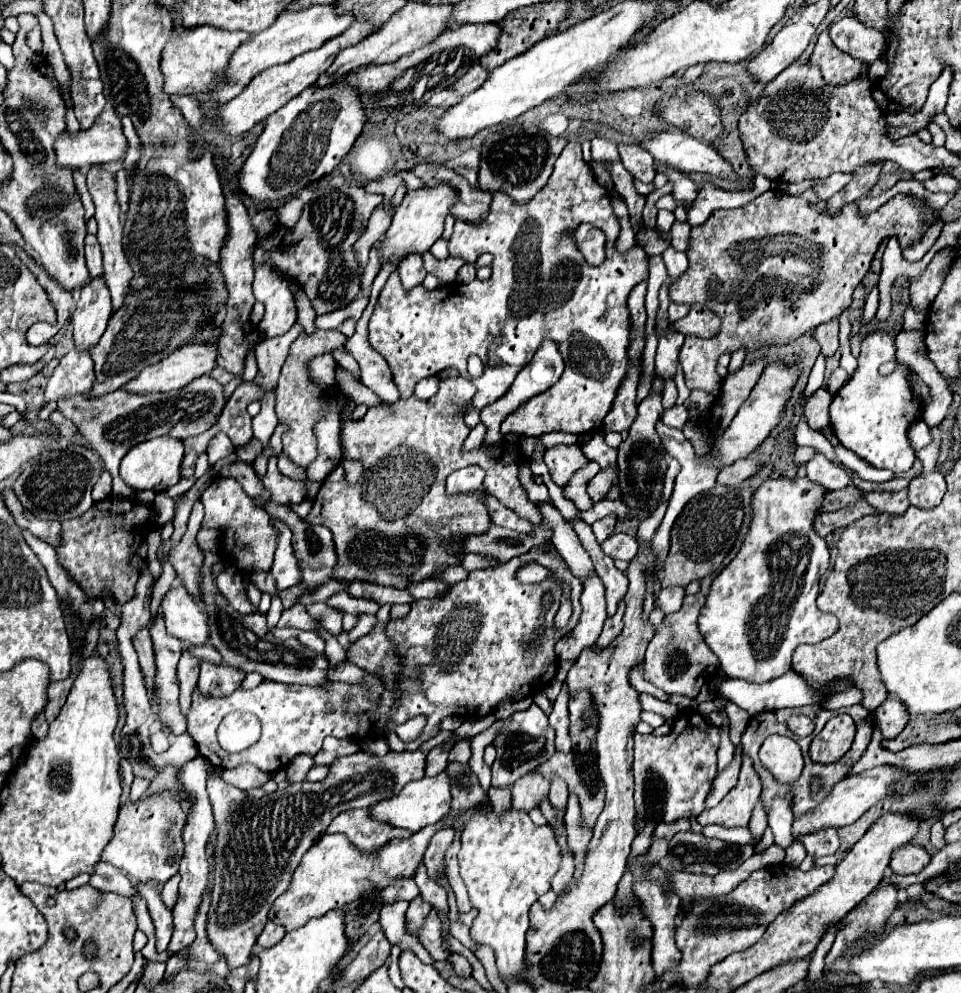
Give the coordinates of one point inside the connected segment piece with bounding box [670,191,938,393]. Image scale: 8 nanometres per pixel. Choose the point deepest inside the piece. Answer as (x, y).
(772, 269)

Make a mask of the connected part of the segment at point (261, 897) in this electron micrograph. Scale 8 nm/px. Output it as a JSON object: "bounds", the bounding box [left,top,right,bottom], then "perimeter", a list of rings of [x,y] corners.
{"bounds":[208,731,452,969],"perimeter":[[[438,731],[436,737],[422,743],[416,751],[388,751],[384,757],[370,755],[368,751],[338,757],[330,765],[330,773],[324,781],[292,783],[288,789],[280,787],[262,799],[246,797],[244,791],[222,781],[220,769],[210,767],[208,797],[214,807],[218,841],[214,855],[214,889],[208,911],[208,937],[230,969],[250,963],[252,949],[268,921],[272,903],[288,889],[302,855],[316,843],[320,833],[328,829],[330,821],[342,811],[390,799],[398,795],[406,783],[422,779],[426,755],[450,737],[452,731]]]}

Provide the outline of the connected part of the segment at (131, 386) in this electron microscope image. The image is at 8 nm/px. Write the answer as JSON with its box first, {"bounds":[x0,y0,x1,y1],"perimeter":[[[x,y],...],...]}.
{"bounds":[122,343,218,395],"perimeter":[[[194,343],[194,345],[182,345],[176,351],[172,351],[170,355],[166,355],[166,359],[162,359],[160,363],[148,365],[144,367],[144,371],[140,371],[138,377],[134,377],[130,383],[126,383],[122,389],[128,393],[136,393],[136,395],[150,395],[150,393],[168,393],[172,389],[182,389],[186,387],[192,379],[206,375],[212,371],[214,361],[218,355],[218,347],[216,345],[204,345],[204,343]]]}

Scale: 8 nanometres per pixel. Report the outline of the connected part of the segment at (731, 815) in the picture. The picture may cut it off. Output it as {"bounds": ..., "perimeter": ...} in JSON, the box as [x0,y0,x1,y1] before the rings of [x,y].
{"bounds":[698,755,762,827],"perimeter":[[[742,755],[742,769],[738,785],[714,807],[698,815],[700,825],[722,825],[722,827],[748,827],[752,809],[760,799],[762,783],[752,767],[752,759]]]}

